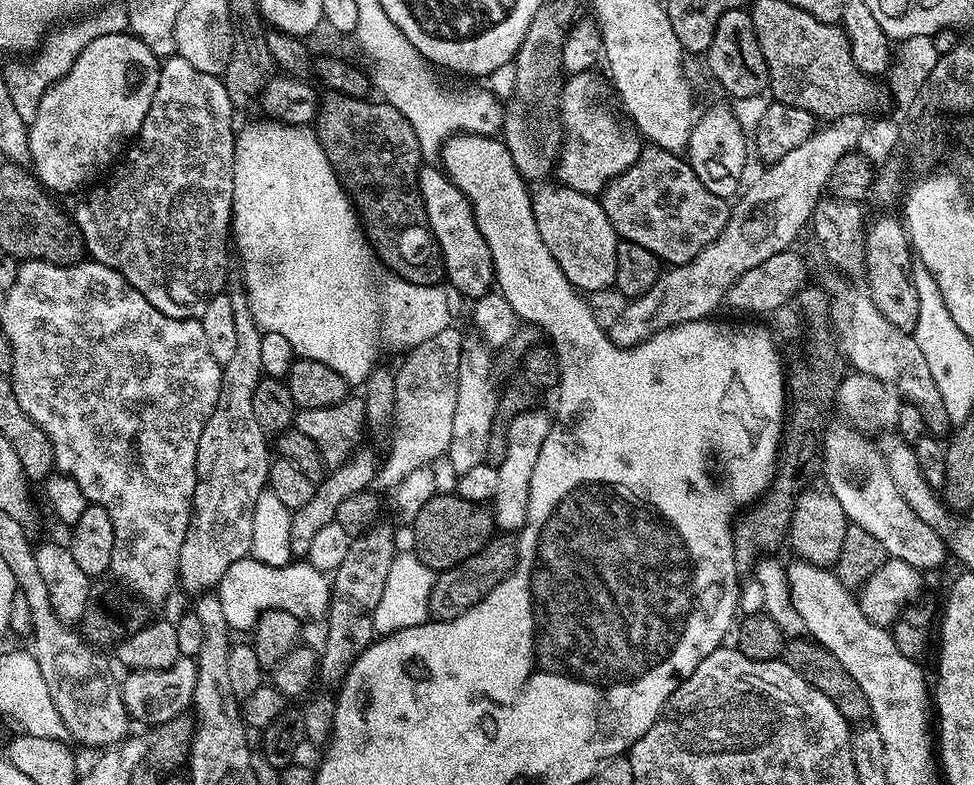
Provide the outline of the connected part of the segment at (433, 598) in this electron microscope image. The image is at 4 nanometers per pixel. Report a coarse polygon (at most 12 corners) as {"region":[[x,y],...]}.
{"region":[[493,535],[435,577],[431,619],[466,614],[512,573],[515,543]]}

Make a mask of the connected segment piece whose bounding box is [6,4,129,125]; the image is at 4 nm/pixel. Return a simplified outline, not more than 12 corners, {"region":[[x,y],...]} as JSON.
{"region":[[112,4],[57,27],[29,64],[7,73],[24,124],[78,54],[129,27]]}

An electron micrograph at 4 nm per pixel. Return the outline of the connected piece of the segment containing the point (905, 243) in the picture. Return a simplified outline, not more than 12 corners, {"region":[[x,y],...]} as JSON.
{"region":[[901,217],[864,236],[866,291],[904,332],[918,320],[914,253]]}

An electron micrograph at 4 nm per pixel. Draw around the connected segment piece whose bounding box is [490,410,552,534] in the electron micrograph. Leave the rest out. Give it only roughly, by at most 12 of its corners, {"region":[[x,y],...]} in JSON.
{"region":[[541,410],[510,422],[498,494],[490,502],[501,533],[524,527],[530,474],[552,420]]}

